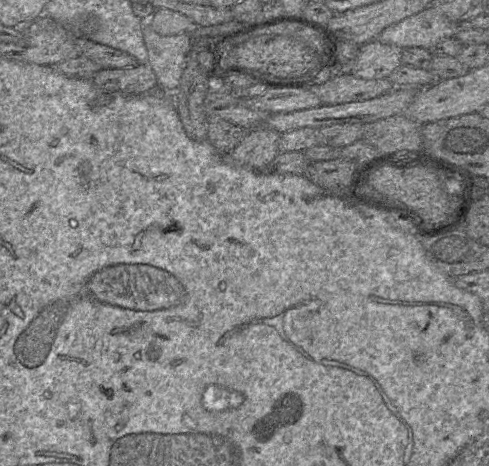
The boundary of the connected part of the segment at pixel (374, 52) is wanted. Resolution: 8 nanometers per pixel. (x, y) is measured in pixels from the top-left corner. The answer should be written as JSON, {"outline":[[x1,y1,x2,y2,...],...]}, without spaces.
{"outline":[[377,39,359,46,351,74,366,80,389,78,401,64,402,48]]}

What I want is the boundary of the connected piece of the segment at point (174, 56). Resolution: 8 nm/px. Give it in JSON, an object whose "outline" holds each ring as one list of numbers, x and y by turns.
{"outline":[[156,8,151,15,151,23,142,25,143,39,148,51,147,65,154,72,158,86,169,93,179,86,187,56,192,48,191,31,197,27,201,26,196,26,185,15,167,8]]}

